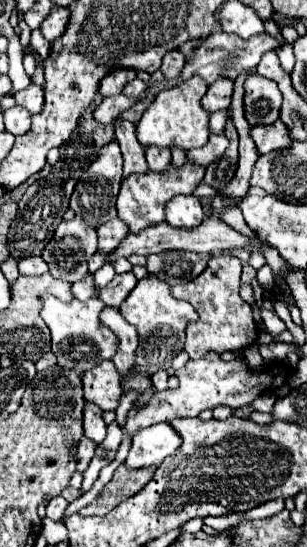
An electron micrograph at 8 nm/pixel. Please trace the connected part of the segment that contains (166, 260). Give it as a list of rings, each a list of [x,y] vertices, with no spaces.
[[[164,251],[148,255],[146,269],[164,283],[178,285],[196,279],[208,267],[210,257],[212,255],[198,255],[190,251]]]

